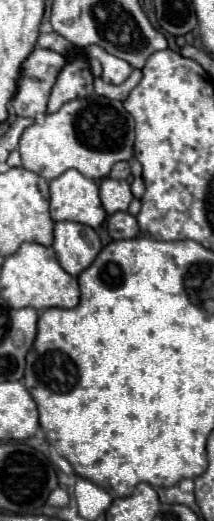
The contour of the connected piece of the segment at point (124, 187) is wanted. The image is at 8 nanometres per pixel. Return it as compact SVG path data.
M104 178L100 184L100 200L102 206L108 214L120 212L120 210L128 210L128 204L132 200L132 192L130 192L130 184L126 180L112 180L112 178Z

